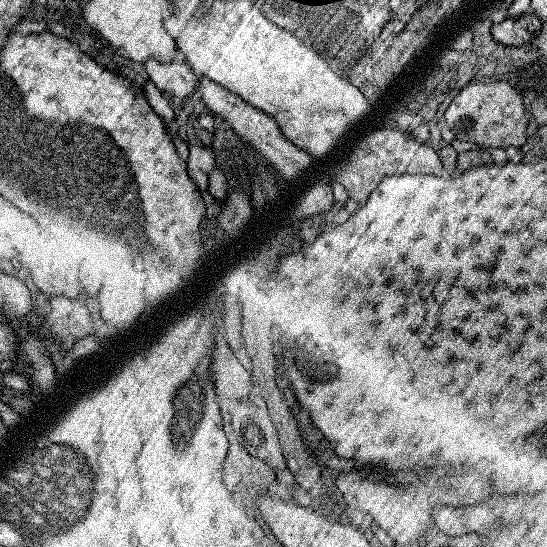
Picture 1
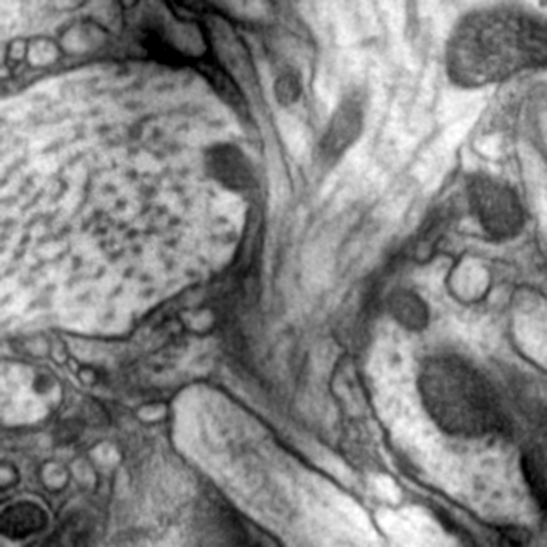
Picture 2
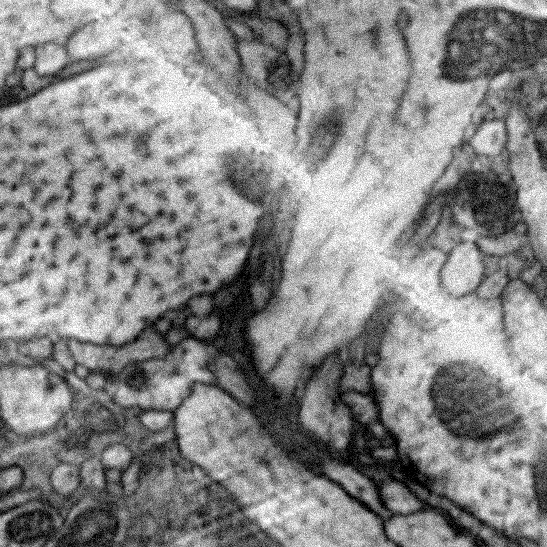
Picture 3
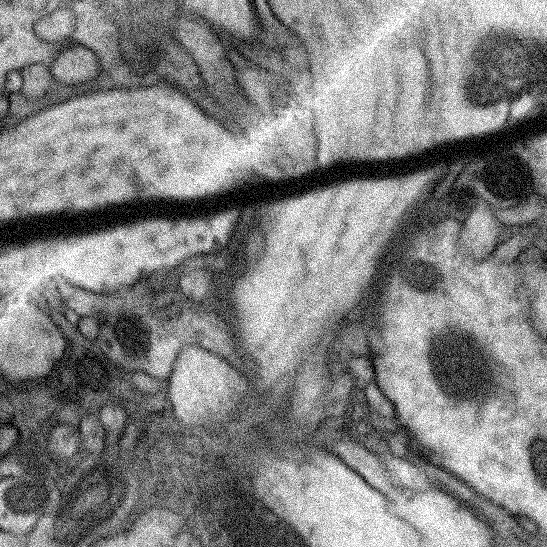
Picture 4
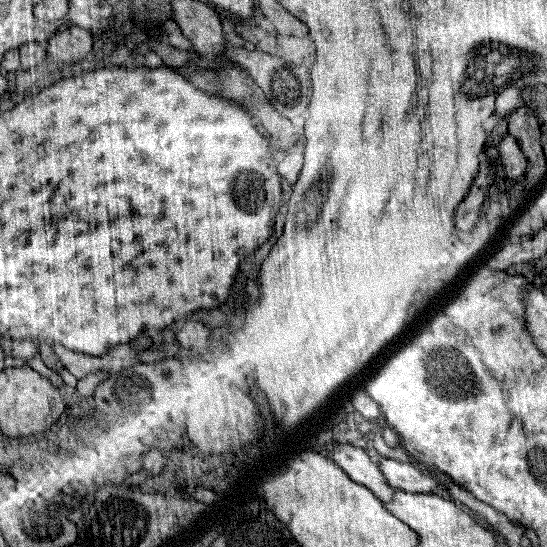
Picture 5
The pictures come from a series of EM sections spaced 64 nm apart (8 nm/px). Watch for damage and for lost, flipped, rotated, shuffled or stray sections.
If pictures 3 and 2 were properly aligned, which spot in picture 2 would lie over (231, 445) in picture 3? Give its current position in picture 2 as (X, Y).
(222, 438)

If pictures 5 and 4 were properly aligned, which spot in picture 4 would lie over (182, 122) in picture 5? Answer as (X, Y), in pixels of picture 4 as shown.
(181, 144)

